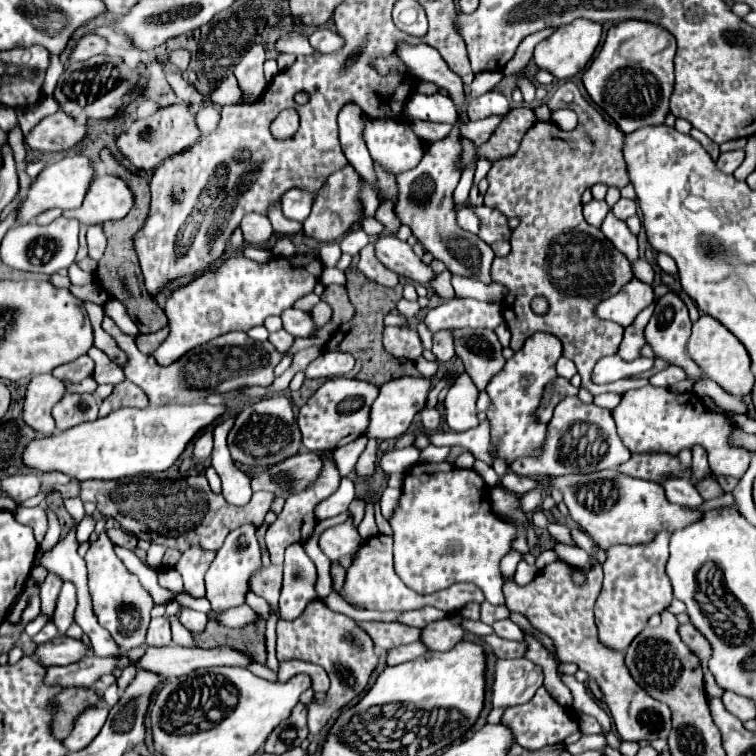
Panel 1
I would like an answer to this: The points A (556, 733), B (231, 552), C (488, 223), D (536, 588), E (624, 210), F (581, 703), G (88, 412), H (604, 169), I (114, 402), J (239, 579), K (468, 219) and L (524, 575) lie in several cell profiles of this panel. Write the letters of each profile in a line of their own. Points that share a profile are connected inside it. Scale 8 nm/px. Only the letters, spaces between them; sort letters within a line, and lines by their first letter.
A
B J
C
D
E
F
G
H
I
K
L

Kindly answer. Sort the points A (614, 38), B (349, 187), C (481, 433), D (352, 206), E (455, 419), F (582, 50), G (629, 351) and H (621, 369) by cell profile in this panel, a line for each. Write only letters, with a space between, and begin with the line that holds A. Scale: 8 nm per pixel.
A
B D
C
E
F
G
H

